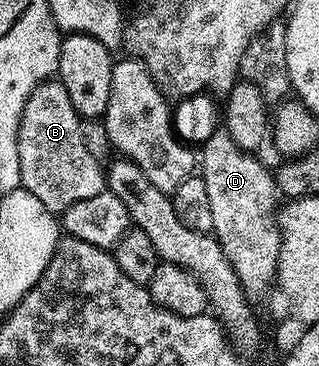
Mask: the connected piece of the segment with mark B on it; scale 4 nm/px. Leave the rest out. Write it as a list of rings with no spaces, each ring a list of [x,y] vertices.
[[[50,78],[40,84],[27,98],[27,106],[23,106],[23,118],[19,122],[19,170],[21,171],[21,187],[27,189],[49,212],[60,214],[67,211],[75,202],[83,202],[83,198],[95,198],[95,194],[106,191],[107,176],[102,165],[83,146],[81,133],[82,117],[78,116],[75,106],[71,106],[71,98],[67,98],[67,90],[60,79]]]

